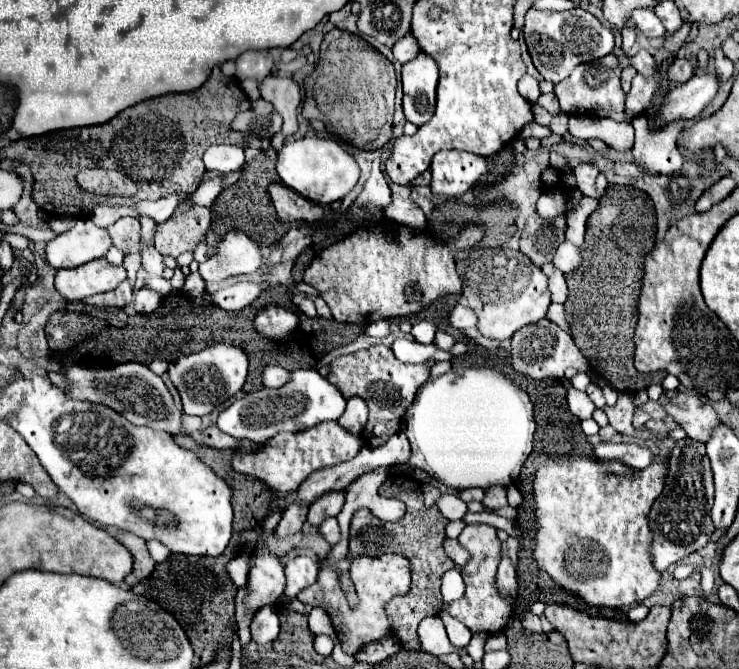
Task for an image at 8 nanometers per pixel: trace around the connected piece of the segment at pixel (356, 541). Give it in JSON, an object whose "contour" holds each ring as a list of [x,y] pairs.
{"contour":[[[400,474],[390,476],[382,488],[380,496],[386,498],[398,498],[406,504],[406,514],[400,518],[400,522],[384,522],[376,518],[370,510],[362,508],[354,514],[352,524],[350,524],[350,552],[348,558],[356,556],[382,556],[382,554],[402,554],[410,560],[412,566],[412,588],[408,596],[416,602],[416,606],[396,606],[394,614],[388,614],[392,618],[394,634],[402,640],[404,650],[420,650],[418,634],[416,628],[426,616],[436,616],[442,608],[442,594],[440,594],[440,578],[446,570],[454,568],[454,562],[446,556],[442,542],[444,542],[444,526],[448,520],[438,512],[436,506],[426,508],[424,506],[424,496],[422,496],[422,486],[420,482],[412,478],[402,478]]]}

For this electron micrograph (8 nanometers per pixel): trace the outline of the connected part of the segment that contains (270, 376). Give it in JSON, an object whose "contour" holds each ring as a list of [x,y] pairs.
{"contour":[[[266,366],[262,380],[264,380],[266,388],[280,388],[290,380],[290,372],[282,366]]]}

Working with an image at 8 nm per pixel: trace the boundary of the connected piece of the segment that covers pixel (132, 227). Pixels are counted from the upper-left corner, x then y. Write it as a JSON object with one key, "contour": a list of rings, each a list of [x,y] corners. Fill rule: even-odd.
{"contour":[[[124,216],[118,222],[114,222],[112,226],[108,226],[108,234],[116,248],[120,248],[122,252],[128,252],[130,246],[140,238],[140,222],[138,222],[138,218]]]}

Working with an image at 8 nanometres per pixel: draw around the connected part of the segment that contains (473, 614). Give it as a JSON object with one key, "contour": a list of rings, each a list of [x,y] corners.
{"contour":[[[472,524],[462,530],[458,536],[460,546],[470,554],[468,562],[462,566],[462,578],[466,584],[466,592],[460,600],[448,606],[448,614],[460,620],[470,632],[486,632],[486,634],[500,634],[510,620],[514,618],[514,604],[508,602],[498,590],[496,584],[496,568],[500,562],[500,540],[496,536],[496,528],[486,524]]]}

